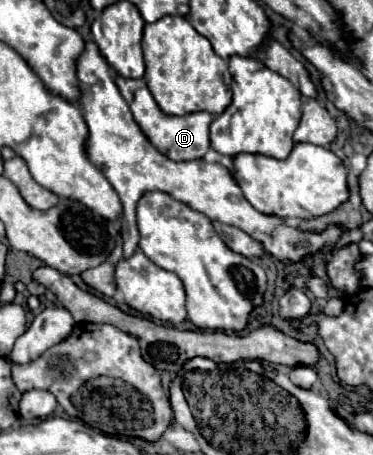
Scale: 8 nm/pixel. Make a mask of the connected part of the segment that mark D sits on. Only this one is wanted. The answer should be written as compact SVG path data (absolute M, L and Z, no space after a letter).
M117 77L115 79L123 99L127 101L137 125L141 127L141 131L145 133L145 137L153 143L155 149L159 149L163 155L167 155L173 161L189 161L189 159L201 159L207 149L209 149L209 125L213 121L211 113L205 111L197 111L197 113L189 113L183 117L175 117L175 115L167 115L159 109L159 105L155 103L153 95L149 93L147 85L143 79L125 79L125 77Z

